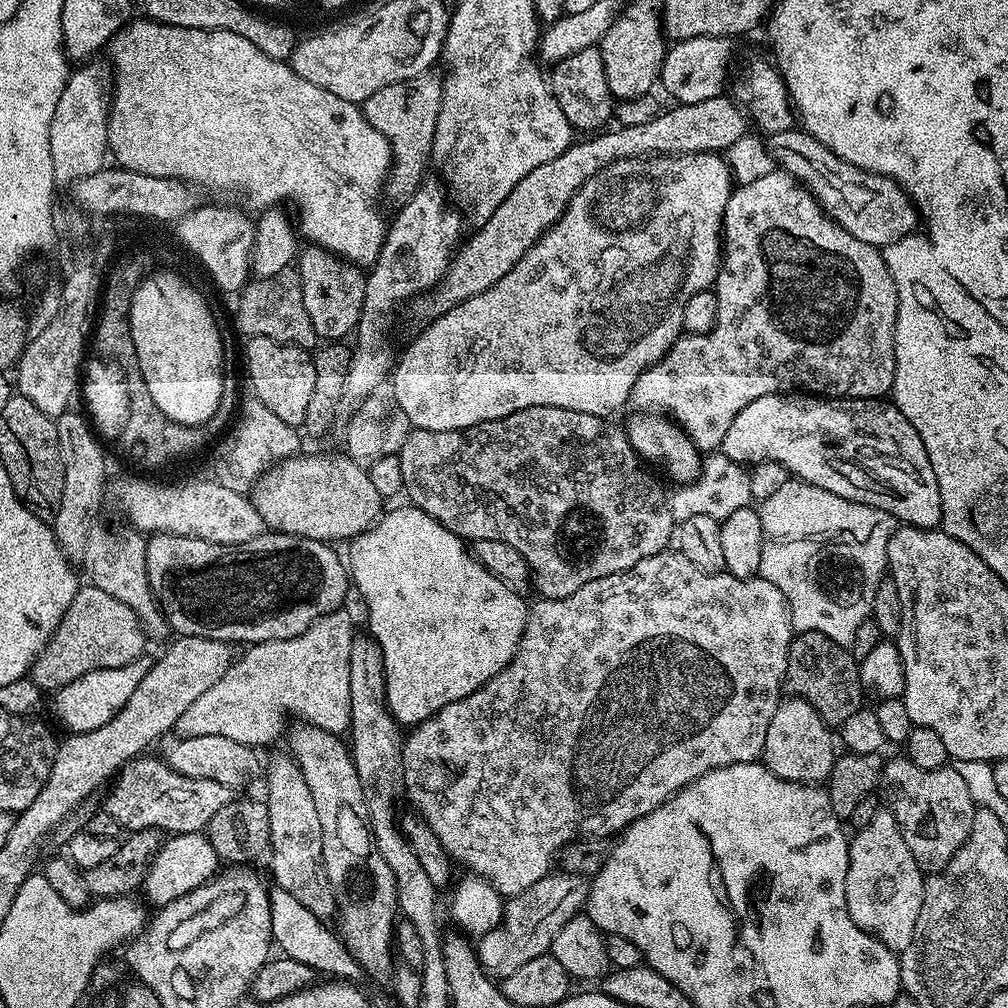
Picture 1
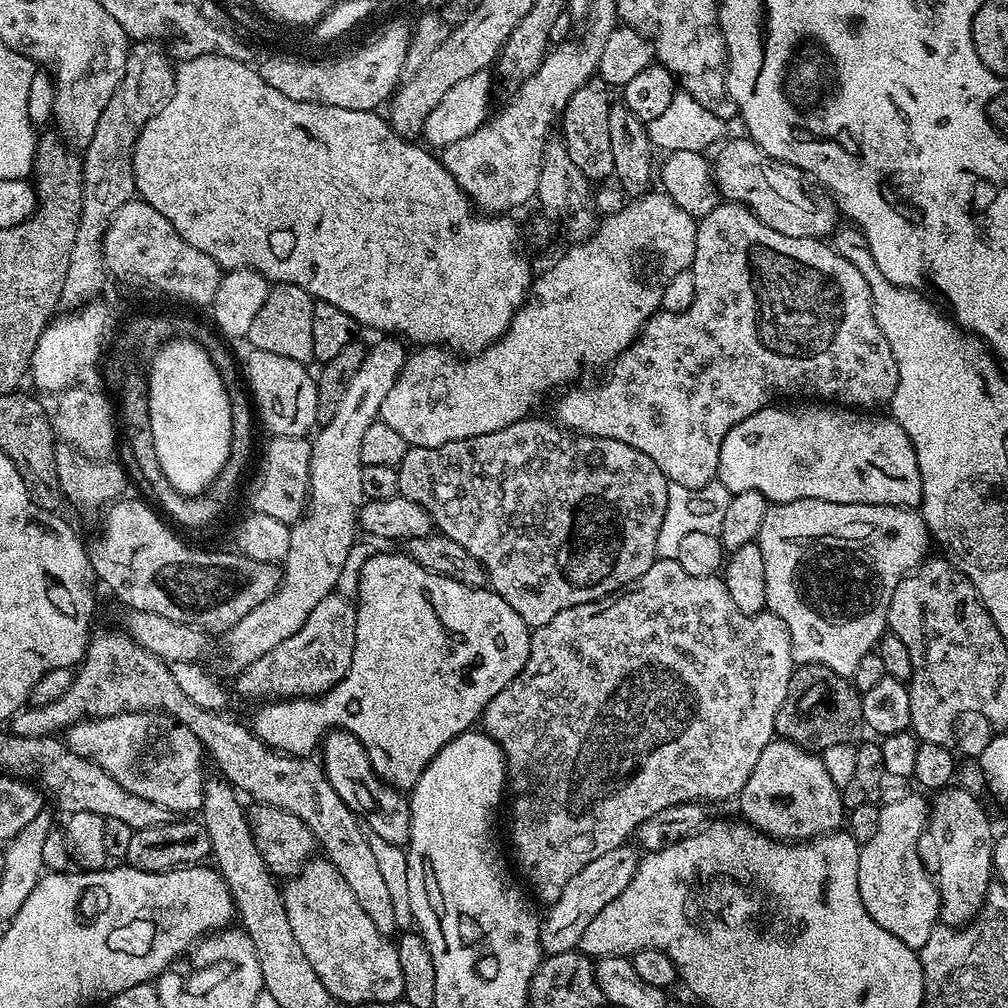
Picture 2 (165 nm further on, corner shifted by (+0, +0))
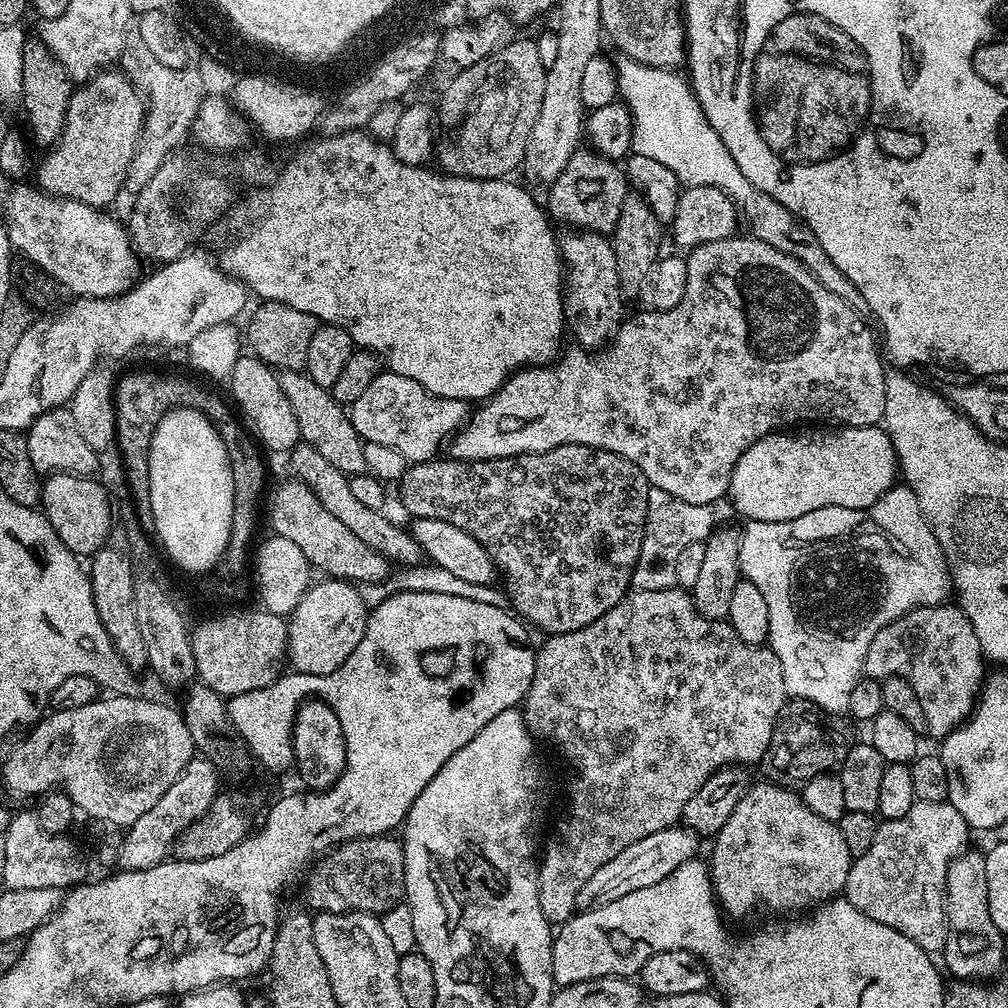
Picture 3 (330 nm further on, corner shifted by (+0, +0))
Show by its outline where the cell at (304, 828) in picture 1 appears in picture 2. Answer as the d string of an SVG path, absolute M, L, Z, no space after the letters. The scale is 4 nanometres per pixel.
M309 860L300 875L283 885L282 895L290 930L294 930L298 946L302 946L302 954L306 954L310 966L314 966L314 974L318 974L322 986L330 990L335 1000L344 1006L371 1006L376 1002L391 1006L403 997L402 966L398 966L395 943L385 938L366 910L358 906L354 890L346 886L346 878L342 878L331 860Z

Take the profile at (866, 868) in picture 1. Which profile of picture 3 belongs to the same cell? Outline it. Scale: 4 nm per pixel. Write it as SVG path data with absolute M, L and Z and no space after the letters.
M917 800L902 818L879 825L870 850L853 859L843 895L866 918L906 934L922 951L943 953L950 931L944 914L946 870L948 863L969 847L968 835L968 824L952 804Z

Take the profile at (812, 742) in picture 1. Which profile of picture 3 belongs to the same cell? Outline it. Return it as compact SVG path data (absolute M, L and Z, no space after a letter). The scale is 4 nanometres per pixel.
M780 782L753 783L746 790L742 802L734 806L726 826L716 833L710 859L712 889L725 917L740 920L755 908L769 908L772 912L804 914L826 900L839 897L852 869L853 856L843 837L839 823L818 818L814 810L804 804L803 795L791 792Z

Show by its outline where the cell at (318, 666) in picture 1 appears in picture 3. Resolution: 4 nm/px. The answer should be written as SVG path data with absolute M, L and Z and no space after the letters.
M335 578L321 581L321 584L313 583L309 587L291 616L287 617L288 664L297 672L315 676L325 676L338 670L338 666L354 654L354 646L362 642L370 611L362 602L357 585Z

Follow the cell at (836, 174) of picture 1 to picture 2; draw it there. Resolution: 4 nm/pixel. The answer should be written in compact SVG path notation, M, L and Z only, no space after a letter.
M740 134L737 140L725 139L719 145L720 153L714 156L714 176L718 181L718 192L725 201L739 204L753 212L759 220L770 230L778 230L778 234L786 234L790 238L828 238L837 231L836 216L838 209L835 203L819 204L810 193L804 189L801 173L797 169L789 168L787 164L781 164L778 160L772 160L765 156L764 151L756 145L747 135Z

